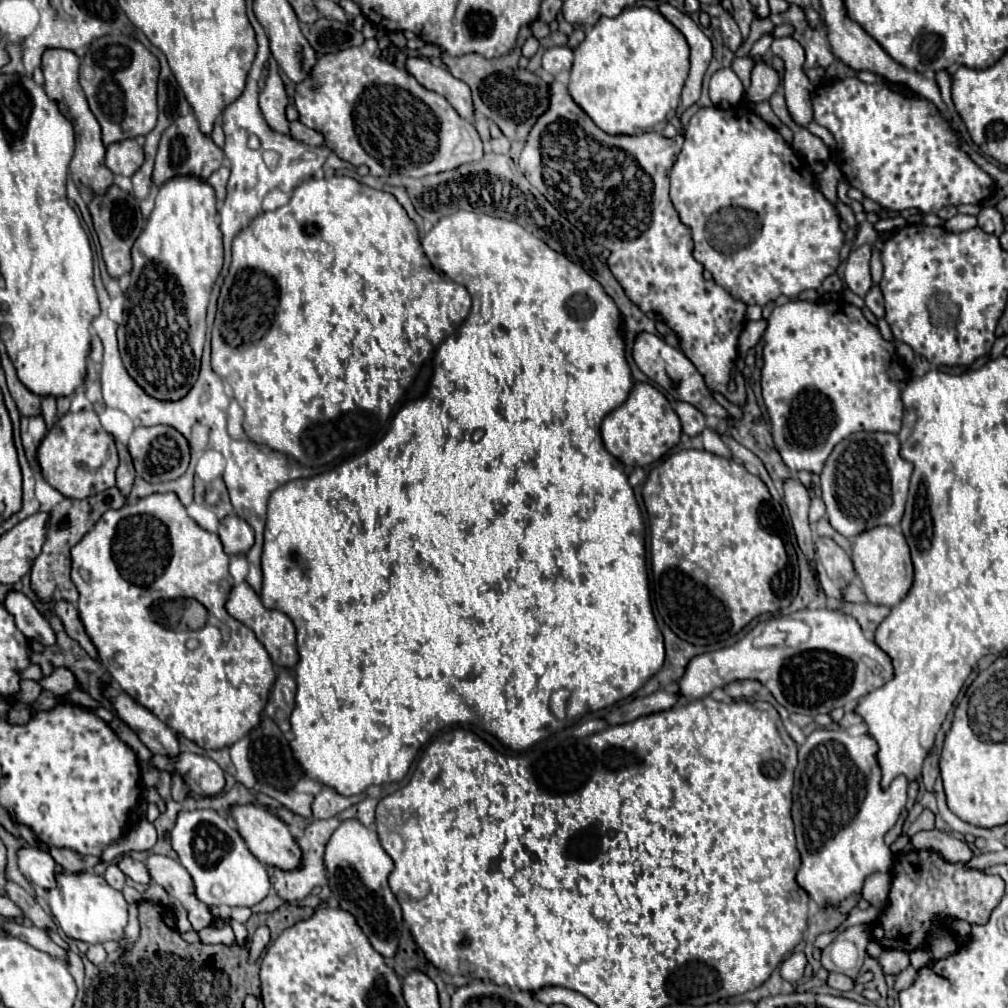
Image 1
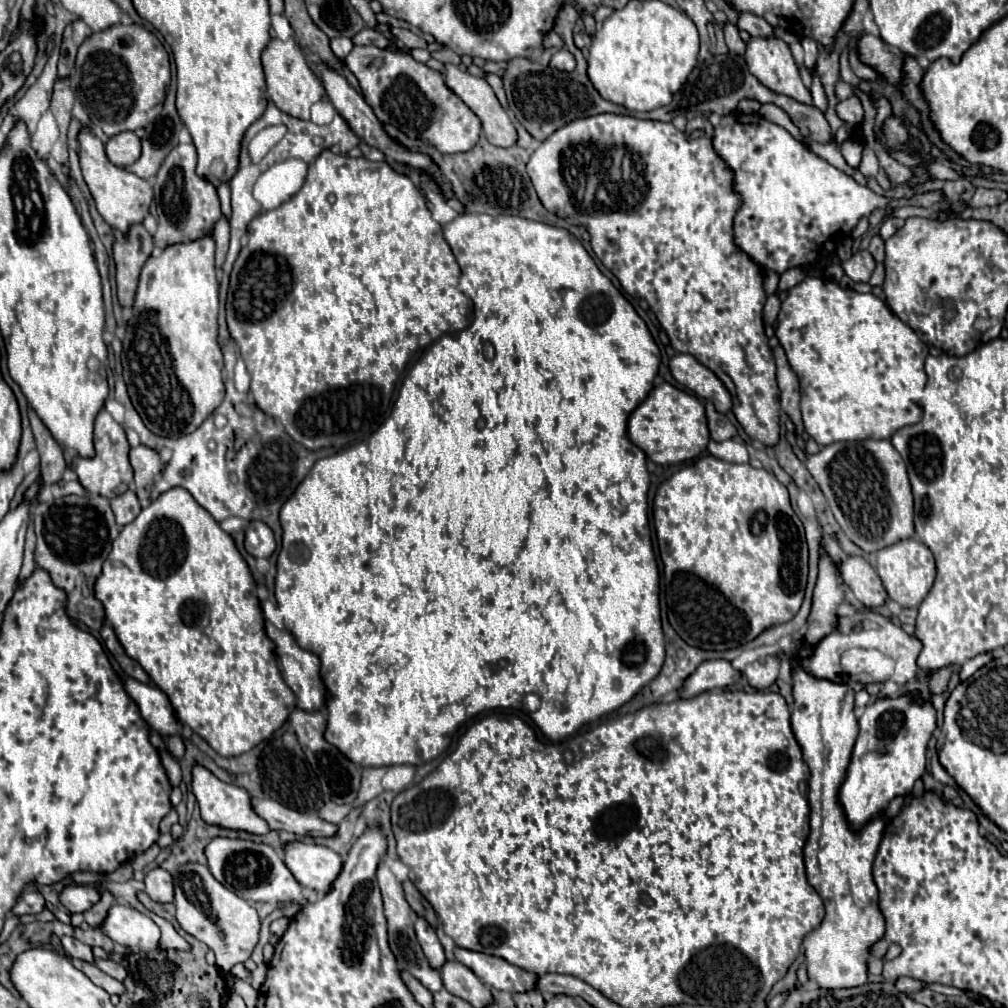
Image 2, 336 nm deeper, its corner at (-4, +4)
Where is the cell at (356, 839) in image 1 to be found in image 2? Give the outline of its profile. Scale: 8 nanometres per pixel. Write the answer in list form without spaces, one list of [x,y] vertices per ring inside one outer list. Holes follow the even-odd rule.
[[[384,861],[378,865],[376,877],[378,877],[378,885],[380,885],[380,891],[382,891],[382,899],[384,899],[384,915],[388,919],[388,941],[390,941],[390,949],[392,949],[392,953],[394,953],[400,969],[412,973],[432,993],[438,991],[438,989],[442,989],[440,971],[430,969],[430,965],[428,965],[428,961],[426,961],[426,957],[424,957],[424,953],[422,953],[422,949],[420,949],[420,945],[416,941],[416,935],[414,935],[414,919],[418,919],[418,917],[416,917],[416,913],[410,909],[410,905],[404,899],[402,883],[394,877],[394,873],[390,871],[390,867]]]

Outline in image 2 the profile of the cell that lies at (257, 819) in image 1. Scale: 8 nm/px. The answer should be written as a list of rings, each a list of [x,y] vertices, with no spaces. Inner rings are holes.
[[[290,841],[284,845],[284,863],[304,887],[326,893],[342,869],[338,853],[324,845]]]

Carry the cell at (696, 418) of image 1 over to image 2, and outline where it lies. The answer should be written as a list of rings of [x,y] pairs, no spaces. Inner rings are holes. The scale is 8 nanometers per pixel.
[[[706,401],[706,419],[708,419],[708,429],[714,441],[726,441],[736,435],[736,427],[728,421],[726,415],[718,413],[710,401]]]

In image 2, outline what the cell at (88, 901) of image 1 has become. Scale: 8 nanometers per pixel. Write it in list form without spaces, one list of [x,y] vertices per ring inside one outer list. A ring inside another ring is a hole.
[[[114,903],[110,907],[102,921],[102,933],[124,947],[138,947],[142,951],[156,949],[160,939],[158,925],[128,903]]]

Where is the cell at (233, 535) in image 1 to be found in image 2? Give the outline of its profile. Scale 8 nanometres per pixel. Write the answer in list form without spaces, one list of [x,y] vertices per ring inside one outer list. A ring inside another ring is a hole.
[[[250,521],[250,525],[246,527],[244,547],[252,557],[270,557],[276,549],[272,529],[262,521]]]

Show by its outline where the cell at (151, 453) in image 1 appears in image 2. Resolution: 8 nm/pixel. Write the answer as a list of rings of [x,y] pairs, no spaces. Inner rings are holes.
[[[138,445],[130,449],[130,463],[134,467],[134,485],[138,499],[148,499],[150,489],[154,485],[154,479],[164,471],[166,463],[162,459],[162,453],[156,449],[150,449],[146,445]]]

